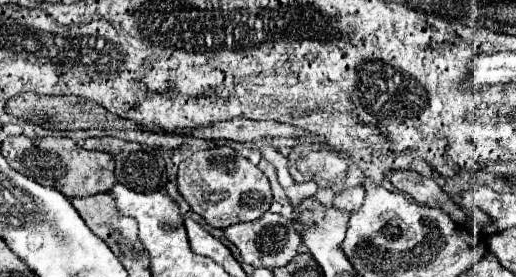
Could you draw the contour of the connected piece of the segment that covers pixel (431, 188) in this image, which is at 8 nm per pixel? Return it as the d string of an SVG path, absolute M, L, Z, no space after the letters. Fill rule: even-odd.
M393 169L389 173L389 181L403 193L407 193L411 199L415 199L417 203L421 205L427 205L427 207L439 207L443 209L445 213L449 213L449 217L455 221L455 223L461 223L461 221L467 221L467 213L463 213L463 209L459 209L459 205L441 191L441 187L429 179L429 177L423 177L415 171L403 171L403 169Z

